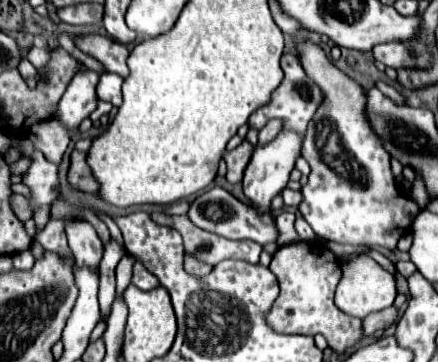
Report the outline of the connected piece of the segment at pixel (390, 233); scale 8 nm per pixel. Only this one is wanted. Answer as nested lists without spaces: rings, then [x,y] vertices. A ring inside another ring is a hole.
[[[299,40],[297,54],[305,74],[319,86],[323,94],[323,102],[307,124],[307,132],[303,138],[301,156],[309,162],[311,174],[309,182],[301,188],[303,202],[299,204],[299,212],[309,222],[313,232],[325,240],[395,250],[399,238],[407,234],[411,218],[419,212],[419,206],[411,198],[407,198],[407,194],[397,186],[393,178],[391,156],[383,148],[383,142],[377,138],[367,120],[367,90],[339,68],[327,56],[323,46],[311,40]],[[325,128],[331,128],[339,134],[341,148],[347,150],[347,154],[353,156],[355,162],[367,172],[367,184],[353,184],[349,178],[343,178],[343,174],[339,174],[333,166],[329,166],[329,162],[325,162],[323,150],[317,142],[321,140]]]

